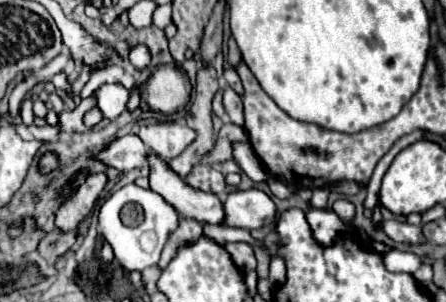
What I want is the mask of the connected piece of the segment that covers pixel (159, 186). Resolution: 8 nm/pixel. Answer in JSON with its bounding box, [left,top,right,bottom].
[149,152,223,224]

